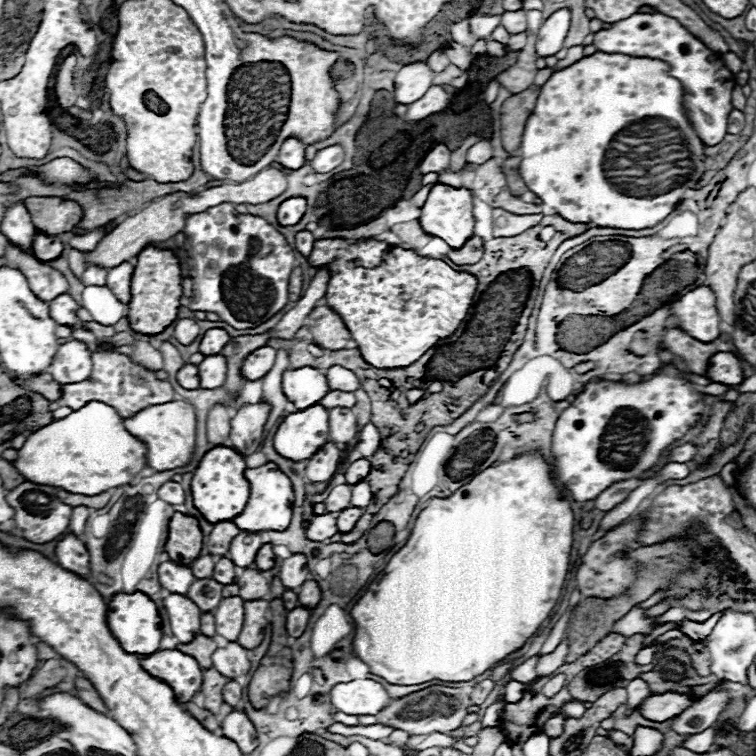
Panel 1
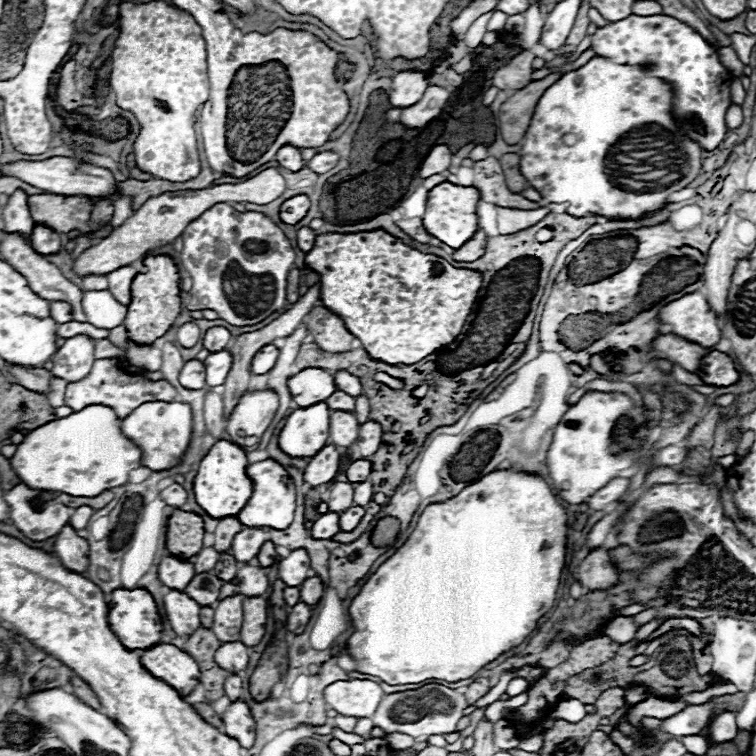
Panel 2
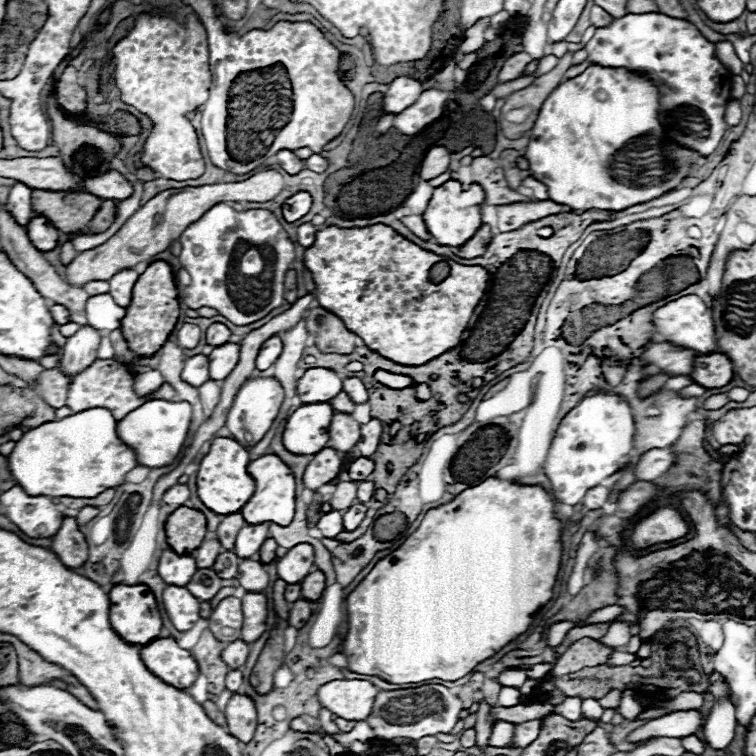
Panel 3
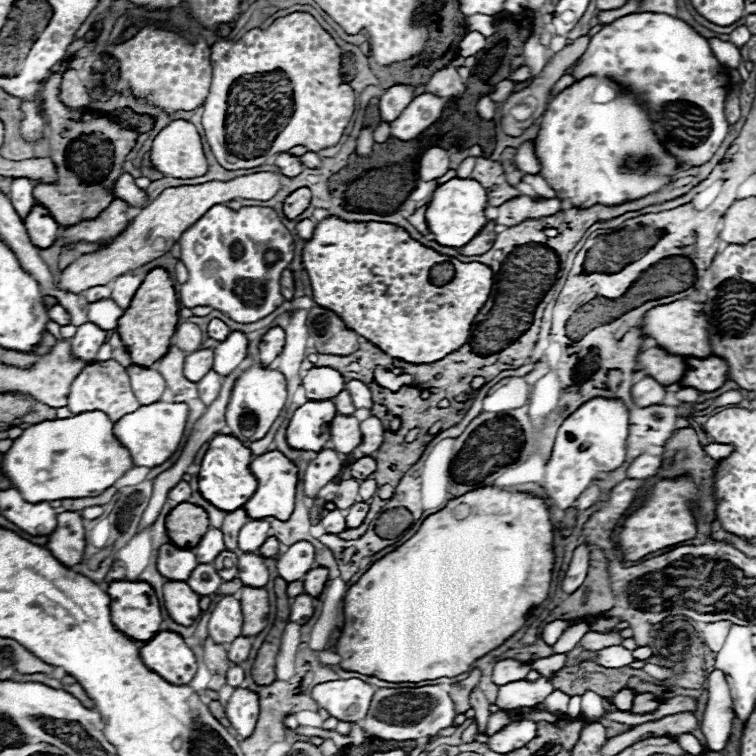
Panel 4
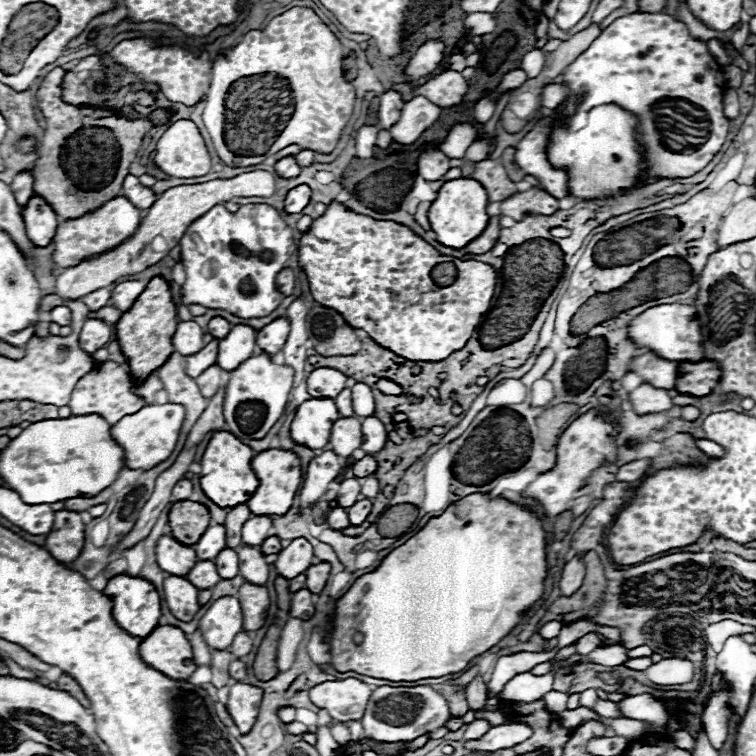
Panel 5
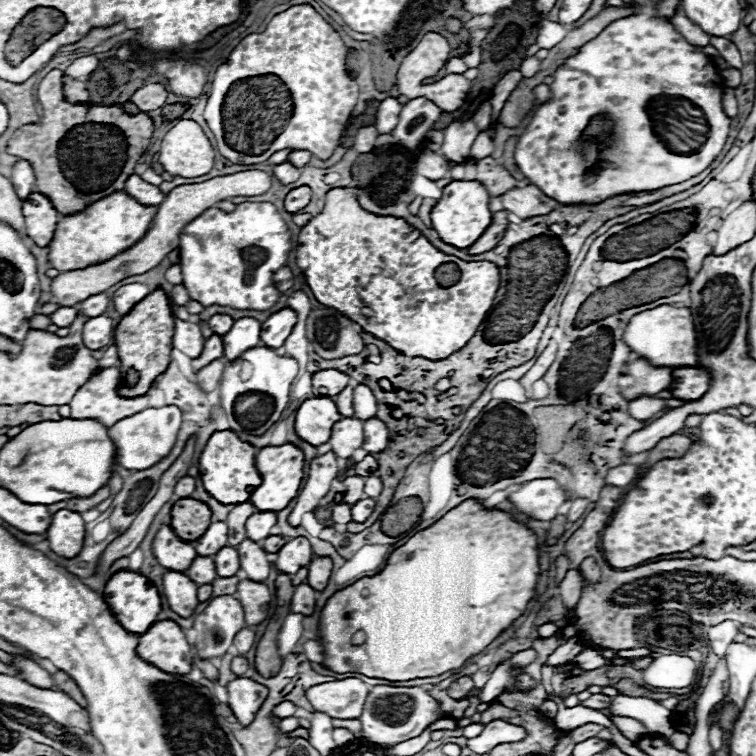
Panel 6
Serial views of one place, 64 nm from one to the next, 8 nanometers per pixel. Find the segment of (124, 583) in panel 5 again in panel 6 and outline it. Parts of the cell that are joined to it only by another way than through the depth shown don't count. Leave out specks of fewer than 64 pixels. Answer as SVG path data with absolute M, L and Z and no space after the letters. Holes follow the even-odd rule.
M120 570L106 582L102 592L114 618L132 634L144 634L160 612L160 594L156 586L138 572Z

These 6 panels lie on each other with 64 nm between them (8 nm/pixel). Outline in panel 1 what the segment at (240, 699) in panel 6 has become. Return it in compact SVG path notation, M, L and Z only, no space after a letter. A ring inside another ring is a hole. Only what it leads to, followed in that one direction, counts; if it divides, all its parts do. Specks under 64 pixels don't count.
M236 710L230 712L222 720L222 736L226 736L228 740L234 740L238 744L238 748L242 748L244 754L254 752L258 746L258 736L256 736L254 724L248 720L246 714L236 712Z

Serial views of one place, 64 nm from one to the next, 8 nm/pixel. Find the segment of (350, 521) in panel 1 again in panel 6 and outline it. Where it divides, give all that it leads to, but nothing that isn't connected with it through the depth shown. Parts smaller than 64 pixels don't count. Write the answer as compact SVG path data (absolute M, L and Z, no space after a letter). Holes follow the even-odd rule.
M362 498L352 506L352 520L354 522L364 522L374 510L374 500L372 498Z

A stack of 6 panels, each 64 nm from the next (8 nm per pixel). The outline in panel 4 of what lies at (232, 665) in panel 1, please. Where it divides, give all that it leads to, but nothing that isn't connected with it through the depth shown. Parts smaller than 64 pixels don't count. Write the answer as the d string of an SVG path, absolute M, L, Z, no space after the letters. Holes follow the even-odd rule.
M238 636L234 642L228 644L230 662L232 662L232 664L242 664L242 662L248 658L250 648L252 648L252 640L250 640L250 638L244 638L244 636Z

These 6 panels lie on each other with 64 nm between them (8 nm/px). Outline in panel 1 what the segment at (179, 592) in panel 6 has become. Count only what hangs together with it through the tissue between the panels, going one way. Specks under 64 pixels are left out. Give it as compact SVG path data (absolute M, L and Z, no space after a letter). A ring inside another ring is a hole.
M178 594L166 596L164 608L168 612L174 638L178 638L180 644L188 644L190 640L194 640L194 636L200 632L200 608L190 598Z

